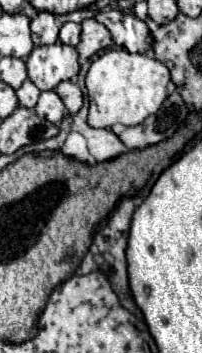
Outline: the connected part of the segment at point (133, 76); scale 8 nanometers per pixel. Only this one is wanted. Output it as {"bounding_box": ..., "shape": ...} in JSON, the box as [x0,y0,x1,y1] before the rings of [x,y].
{"bounding_box":[85,49,171,129],"shape":[[[113,49],[91,63],[85,83],[89,89],[89,103],[91,103],[89,107],[91,127],[95,129],[109,129],[113,125],[135,127],[161,109],[161,105],[169,97],[171,75],[161,61],[145,53],[131,55],[125,49],[119,51]]]}

